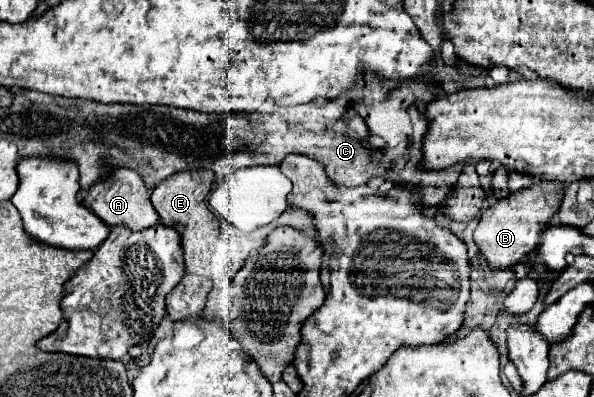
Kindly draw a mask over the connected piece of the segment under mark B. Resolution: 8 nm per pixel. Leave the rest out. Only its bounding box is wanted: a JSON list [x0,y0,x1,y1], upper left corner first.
[475,182,563,270]

